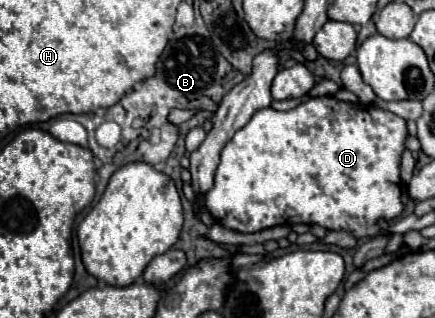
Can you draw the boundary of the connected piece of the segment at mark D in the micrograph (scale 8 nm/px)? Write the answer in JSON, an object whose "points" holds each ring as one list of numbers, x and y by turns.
{"points":[[333,96,311,98,289,112,263,108,223,148,215,186,205,196,207,210,221,226,237,232,257,232,301,220,309,226,319,224,327,230,345,230,355,238,375,236,381,232,375,226,377,218,391,220,403,210,399,200,399,162,405,150,405,136,405,120,393,112,341,102]]}

